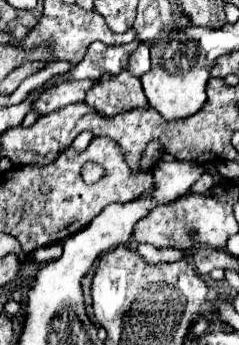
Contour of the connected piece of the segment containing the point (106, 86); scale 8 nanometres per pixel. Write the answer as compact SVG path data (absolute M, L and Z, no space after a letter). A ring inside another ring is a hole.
M122 71L108 81L98 81L84 99L100 115L118 115L132 107L146 107L146 95L142 83L130 71Z

